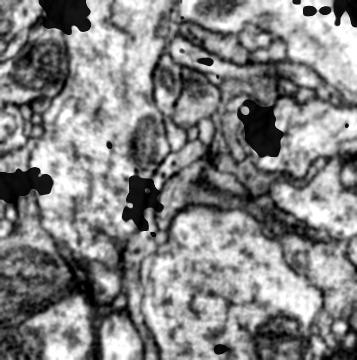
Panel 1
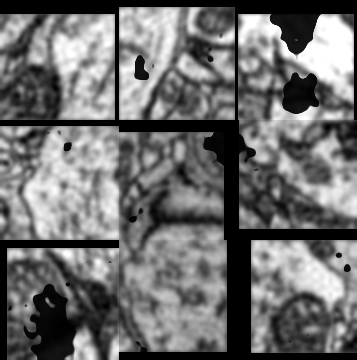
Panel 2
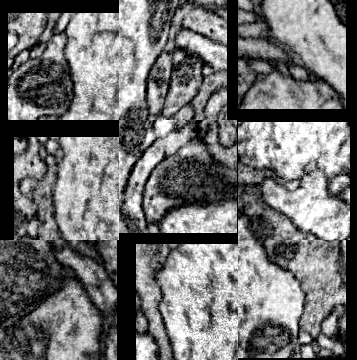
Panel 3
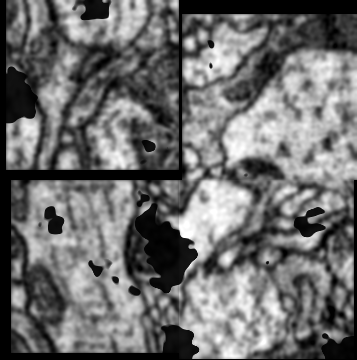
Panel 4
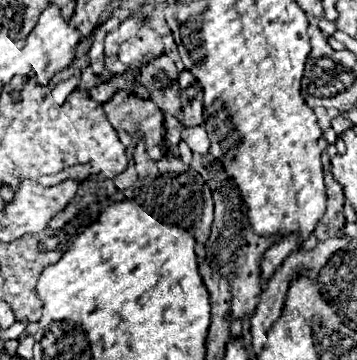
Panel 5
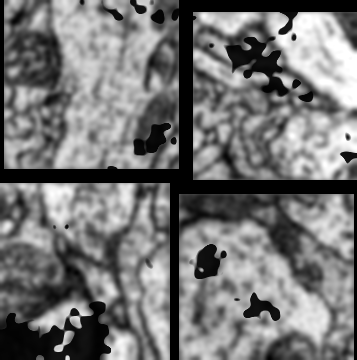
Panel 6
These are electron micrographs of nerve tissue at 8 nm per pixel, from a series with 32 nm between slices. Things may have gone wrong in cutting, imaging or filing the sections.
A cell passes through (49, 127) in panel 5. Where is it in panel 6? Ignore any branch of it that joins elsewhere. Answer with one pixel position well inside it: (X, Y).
(316, 144)

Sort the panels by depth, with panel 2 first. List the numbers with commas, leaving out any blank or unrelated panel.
2, 1, 6, 3, 4, 5

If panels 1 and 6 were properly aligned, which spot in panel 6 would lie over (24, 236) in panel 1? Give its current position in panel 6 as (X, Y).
(24, 234)

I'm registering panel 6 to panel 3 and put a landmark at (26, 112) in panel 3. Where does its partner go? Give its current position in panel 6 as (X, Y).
(36, 93)

